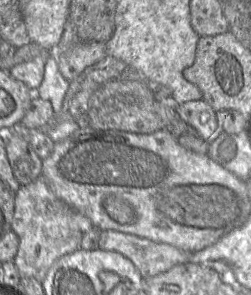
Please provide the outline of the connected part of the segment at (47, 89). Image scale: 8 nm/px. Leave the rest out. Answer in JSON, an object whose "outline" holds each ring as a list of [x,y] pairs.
{"outline":[[[50,50],[50,57],[45,65],[43,81],[39,88],[34,91],[34,97],[51,102],[54,114],[59,115],[70,83],[62,76],[59,70],[57,51]]]}

